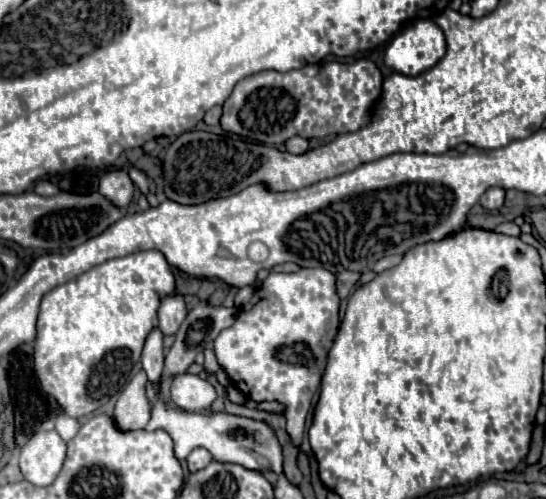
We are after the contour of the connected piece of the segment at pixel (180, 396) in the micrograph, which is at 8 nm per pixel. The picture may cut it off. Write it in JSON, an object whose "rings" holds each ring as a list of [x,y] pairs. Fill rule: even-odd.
{"rings":[[[181,374],[171,382],[171,402],[181,410],[195,412],[209,408],[215,398],[215,388],[195,374]]]}

